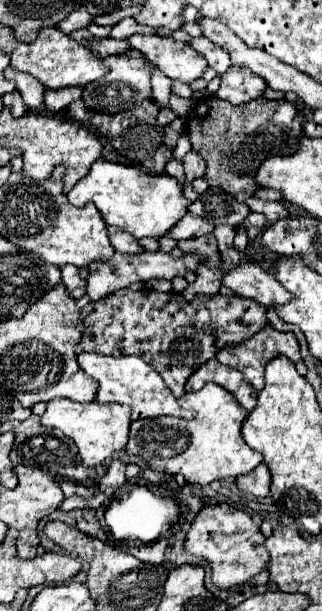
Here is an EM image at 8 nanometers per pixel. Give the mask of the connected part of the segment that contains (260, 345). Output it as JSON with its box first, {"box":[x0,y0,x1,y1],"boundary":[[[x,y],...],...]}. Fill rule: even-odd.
{"box":[215,325,305,389],"boundary":[[[265,325],[265,327],[263,327],[261,331],[257,331],[251,339],[239,343],[239,345],[227,345],[227,347],[219,349],[215,357],[217,357],[219,363],[229,365],[229,367],[241,371],[243,377],[247,379],[247,383],[251,383],[255,389],[261,389],[261,387],[263,387],[263,367],[265,367],[273,357],[277,357],[279,353],[285,355],[285,357],[289,357],[289,359],[295,363],[299,375],[305,375],[305,363],[301,361],[301,355],[299,355],[299,343],[297,343],[295,335],[293,335],[291,331],[287,331],[287,333],[277,331],[277,329],[273,329],[271,325]]]}

